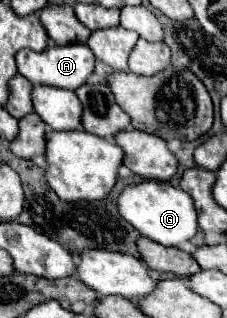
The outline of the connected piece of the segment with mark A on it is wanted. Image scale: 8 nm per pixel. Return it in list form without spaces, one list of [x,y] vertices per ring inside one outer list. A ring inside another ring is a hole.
[[[70,44],[70,46],[50,46],[44,52],[32,52],[32,50],[20,50],[16,54],[18,72],[28,78],[34,86],[56,86],[66,90],[78,90],[82,84],[86,84],[88,76],[94,72],[94,54],[86,44]]]

